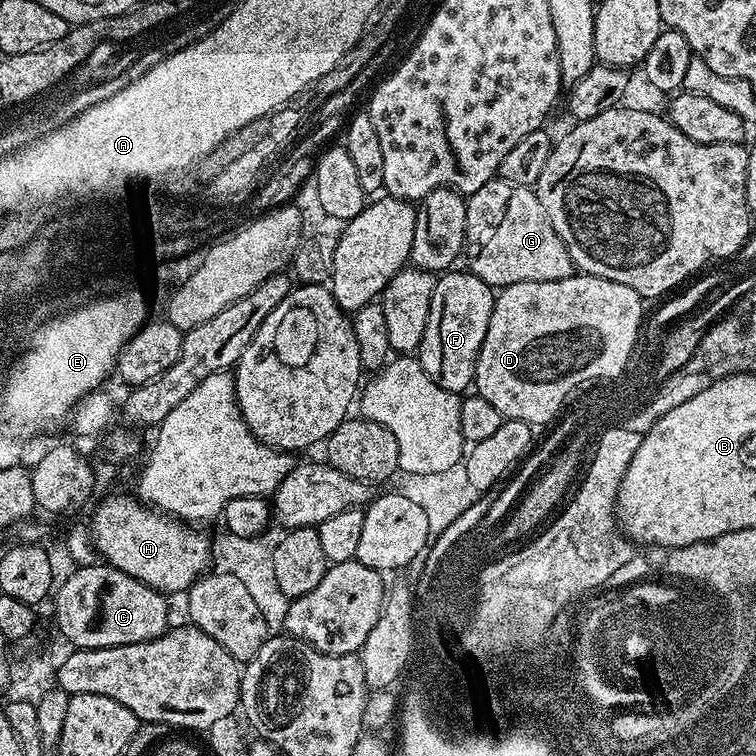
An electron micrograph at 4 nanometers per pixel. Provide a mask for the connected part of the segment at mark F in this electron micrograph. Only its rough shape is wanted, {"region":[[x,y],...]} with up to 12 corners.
{"region":[[439,277],[418,349],[442,390],[473,387],[494,289]]}

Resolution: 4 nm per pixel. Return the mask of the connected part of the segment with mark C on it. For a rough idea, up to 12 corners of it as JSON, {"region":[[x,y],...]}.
{"region":[[85,564],[51,601],[73,649],[147,642],[165,593]]}

